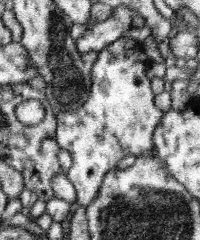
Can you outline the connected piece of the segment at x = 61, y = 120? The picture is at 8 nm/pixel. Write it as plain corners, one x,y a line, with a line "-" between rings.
120,37
98,53
94,64
89,65
90,96
74,111
57,111
55,132
60,148
72,154
73,163
67,177
75,186
77,203
88,206
102,186
106,174
126,156
140,157
154,149
153,132
165,112
154,104
155,94
146,77
150,59
140,41

